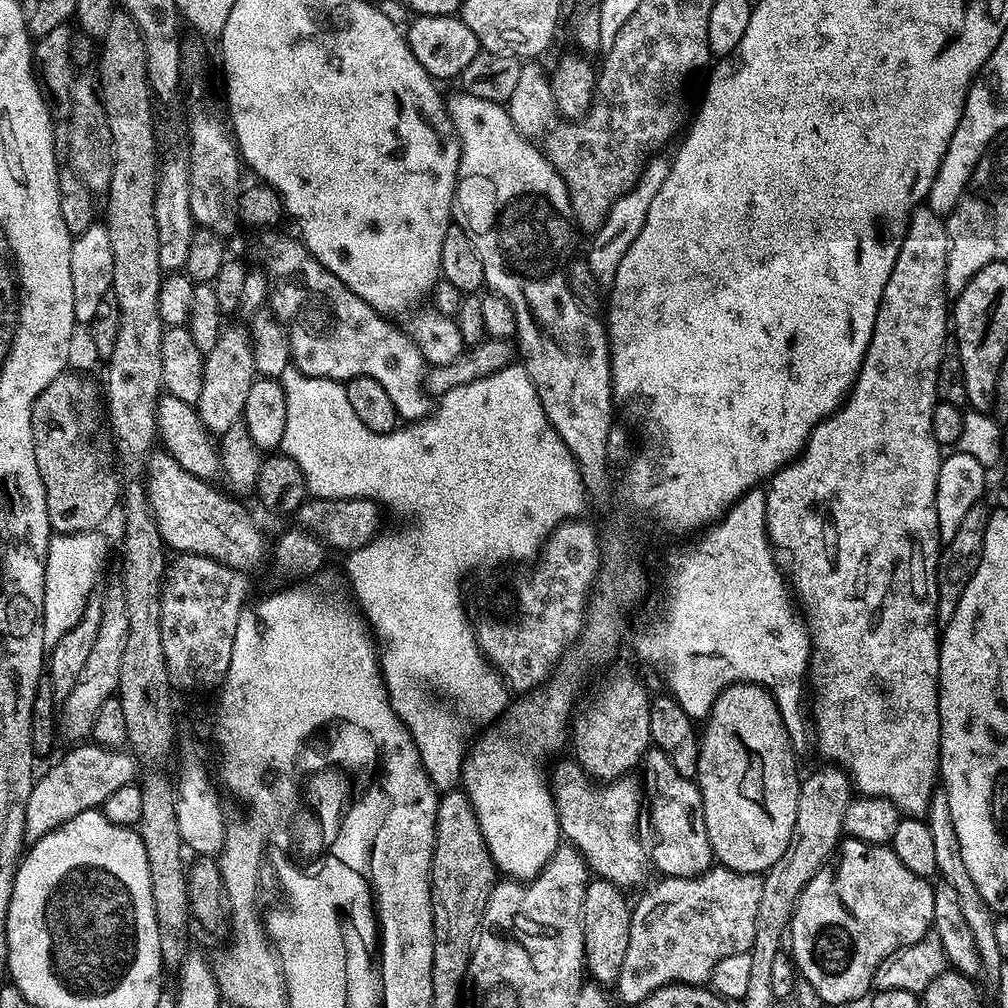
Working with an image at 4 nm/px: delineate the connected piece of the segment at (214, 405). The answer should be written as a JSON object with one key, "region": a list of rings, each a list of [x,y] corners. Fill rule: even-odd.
{"region":[[[225,323],[218,334],[218,342],[214,350],[204,357],[204,378],[202,380],[202,398],[194,405],[208,431],[219,434],[242,419],[246,397],[250,394],[250,386],[257,380],[258,373],[254,362],[252,338],[247,327],[240,324]]]}

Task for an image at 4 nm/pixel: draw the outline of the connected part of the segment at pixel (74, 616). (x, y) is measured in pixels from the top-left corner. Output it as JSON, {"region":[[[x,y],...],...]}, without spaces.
{"region":[[[99,531],[75,532],[73,536],[63,534],[53,535],[48,541],[48,556],[44,559],[44,573],[46,574],[46,586],[44,587],[44,643],[51,646],[66,634],[66,630],[72,628],[74,622],[81,617],[81,610],[87,604],[92,593],[92,587],[96,584],[96,571],[100,568],[100,555],[104,552],[104,540]]]}

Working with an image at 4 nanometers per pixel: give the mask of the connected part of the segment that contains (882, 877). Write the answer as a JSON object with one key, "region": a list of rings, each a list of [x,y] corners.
{"region":[[[848,838],[839,845],[839,856],[836,868],[821,868],[818,874],[814,874],[806,890],[802,890],[790,925],[791,959],[799,975],[810,982],[828,1006],[848,1004],[865,995],[864,1000],[872,988],[877,966],[900,948],[929,935],[934,918],[933,885],[925,877],[914,874],[914,870],[906,870],[906,866],[898,862],[891,847]]]}

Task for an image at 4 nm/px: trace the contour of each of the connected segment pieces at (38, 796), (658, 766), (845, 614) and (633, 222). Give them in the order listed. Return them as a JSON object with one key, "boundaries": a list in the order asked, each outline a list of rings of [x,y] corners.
{"boundaries":[[[[82,742],[71,748],[32,785],[23,812],[23,836],[27,845],[31,846],[46,834],[55,832],[58,826],[70,818],[101,807],[106,798],[119,787],[135,781],[139,763],[133,753],[123,749],[104,748],[95,742]]],[[[655,746],[649,747],[644,753],[642,769],[644,768],[644,784],[642,780],[642,792],[646,797],[646,820],[652,823],[652,836],[656,841],[650,844],[650,860],[656,863],[661,877],[677,876],[678,878],[690,879],[692,876],[700,876],[713,867],[714,857],[710,838],[706,834],[706,818],[702,810],[702,794],[695,779],[678,774],[674,770],[670,758],[662,754],[662,750]]],[[[927,206],[913,208],[912,217],[908,220],[908,232],[904,235],[902,250],[894,262],[890,282],[886,282],[870,346],[864,355],[855,384],[852,385],[839,409],[827,420],[820,421],[816,429],[808,435],[808,443],[804,445],[800,455],[771,477],[767,485],[769,488],[766,488],[768,539],[781,553],[784,551],[792,563],[790,584],[802,605],[802,612],[806,617],[815,651],[818,653],[814,660],[814,676],[816,672],[814,734],[818,736],[820,748],[828,755],[825,757],[829,761],[840,765],[851,776],[857,793],[886,798],[894,802],[894,806],[899,808],[901,813],[912,818],[920,818],[927,813],[932,793],[938,786],[940,771],[940,646],[936,625],[936,563],[940,557],[942,541],[938,534],[936,487],[942,446],[932,433],[932,411],[938,403],[936,399],[938,366],[944,357],[944,344],[950,339],[950,297],[944,287],[947,253],[948,230],[945,217],[932,212]]],[[[660,156],[650,160],[640,168],[636,183],[613,202],[612,209],[608,211],[608,217],[602,222],[600,231],[595,233],[593,240],[596,241],[593,242],[592,249],[586,254],[590,270],[594,272],[594,277],[600,285],[610,286],[614,282],[614,274],[618,274],[618,262],[626,258],[626,250],[630,250],[630,242],[638,238],[646,222],[646,214],[650,210],[650,202],[654,202],[654,194],[658,194],[658,190],[662,190],[662,182],[666,182],[669,161],[663,160]]]]}

